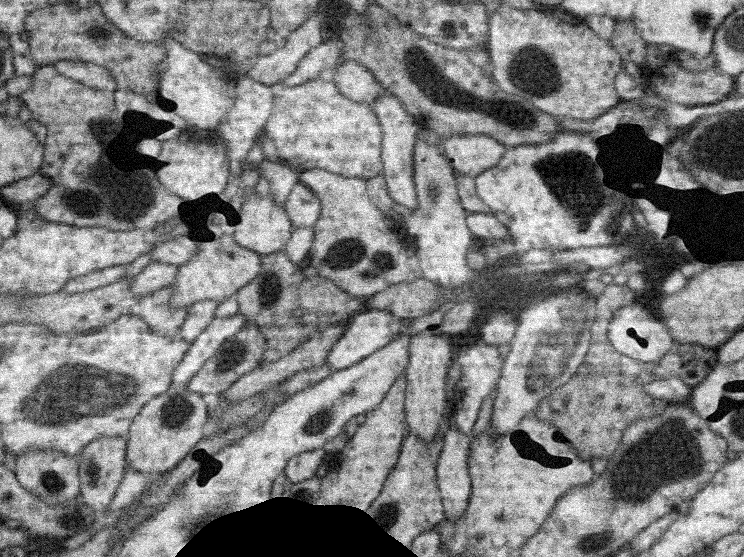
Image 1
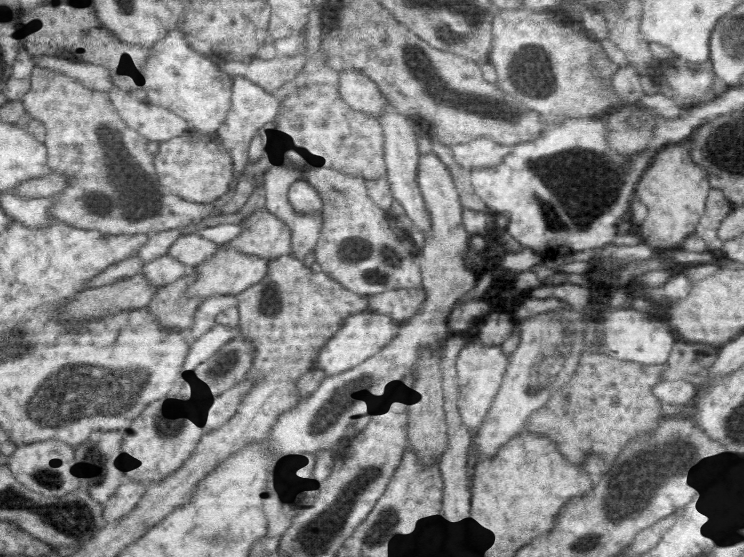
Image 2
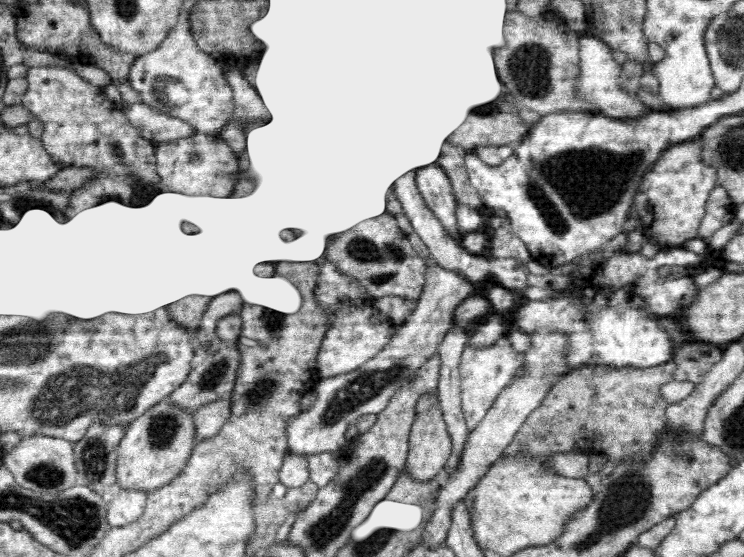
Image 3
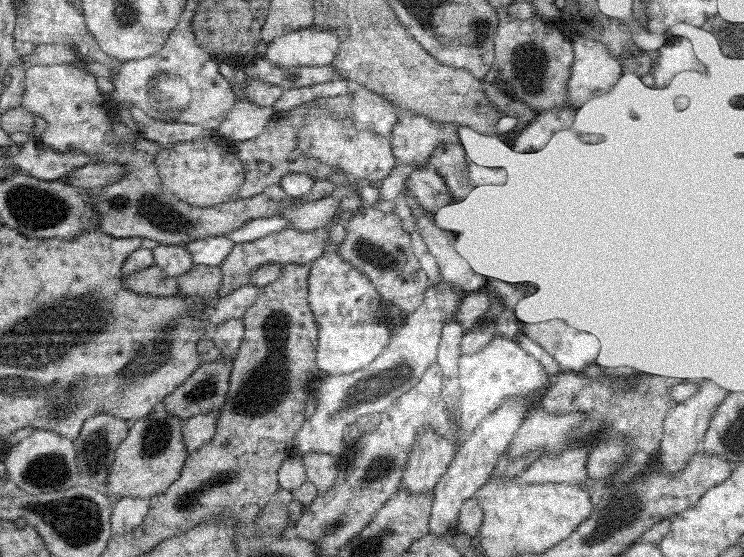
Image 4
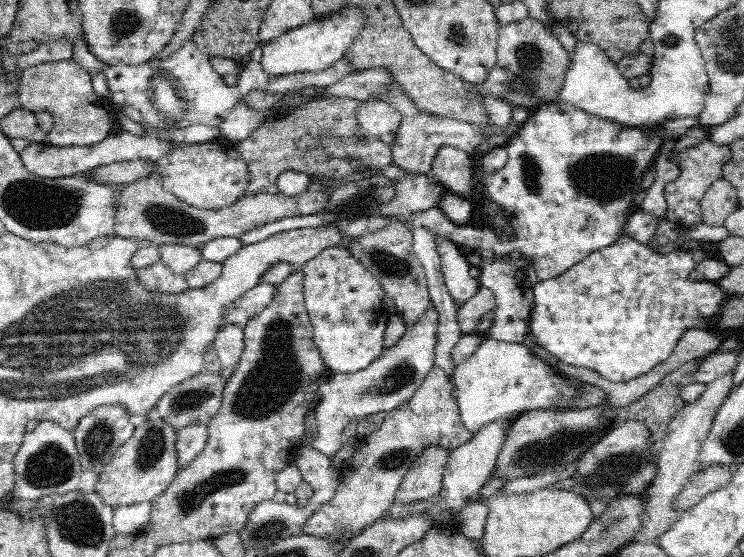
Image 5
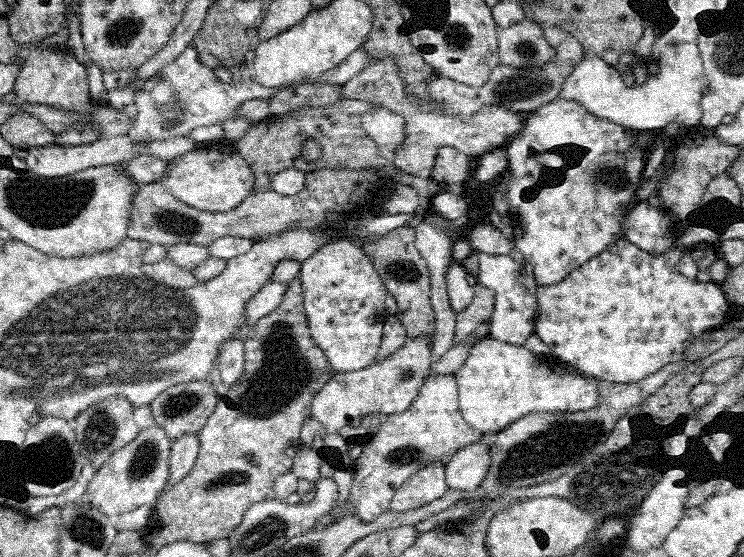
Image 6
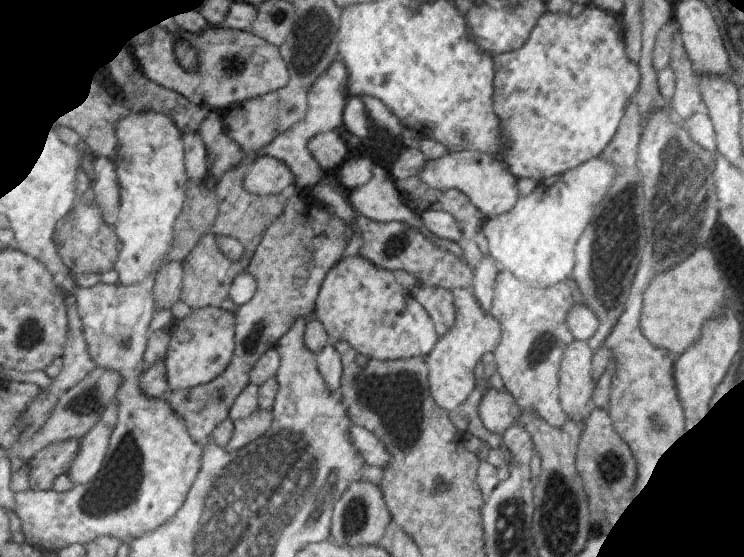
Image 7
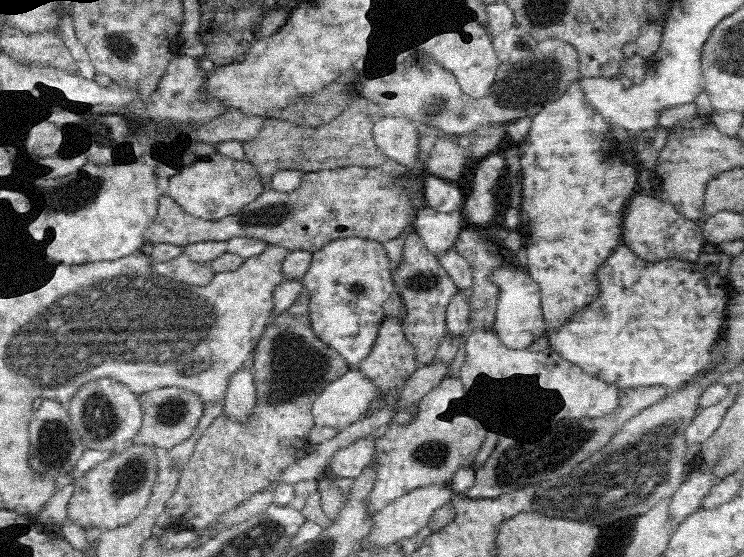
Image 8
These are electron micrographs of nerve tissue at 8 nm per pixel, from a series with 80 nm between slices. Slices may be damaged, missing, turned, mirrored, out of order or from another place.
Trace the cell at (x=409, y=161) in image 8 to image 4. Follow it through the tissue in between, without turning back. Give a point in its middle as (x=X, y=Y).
(x=371, y=111)

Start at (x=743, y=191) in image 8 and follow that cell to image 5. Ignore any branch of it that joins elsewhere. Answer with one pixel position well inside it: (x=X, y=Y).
(x=721, y=201)

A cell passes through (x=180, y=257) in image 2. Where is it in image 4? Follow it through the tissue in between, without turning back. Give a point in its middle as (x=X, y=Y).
(x=211, y=251)

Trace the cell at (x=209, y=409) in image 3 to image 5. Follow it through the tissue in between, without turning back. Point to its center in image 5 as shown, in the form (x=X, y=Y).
(x=191, y=441)

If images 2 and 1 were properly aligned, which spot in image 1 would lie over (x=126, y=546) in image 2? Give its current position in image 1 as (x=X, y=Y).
(x=126, y=546)

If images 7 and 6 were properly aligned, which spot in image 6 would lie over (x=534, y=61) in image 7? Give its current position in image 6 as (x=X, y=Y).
(x=643, y=276)

